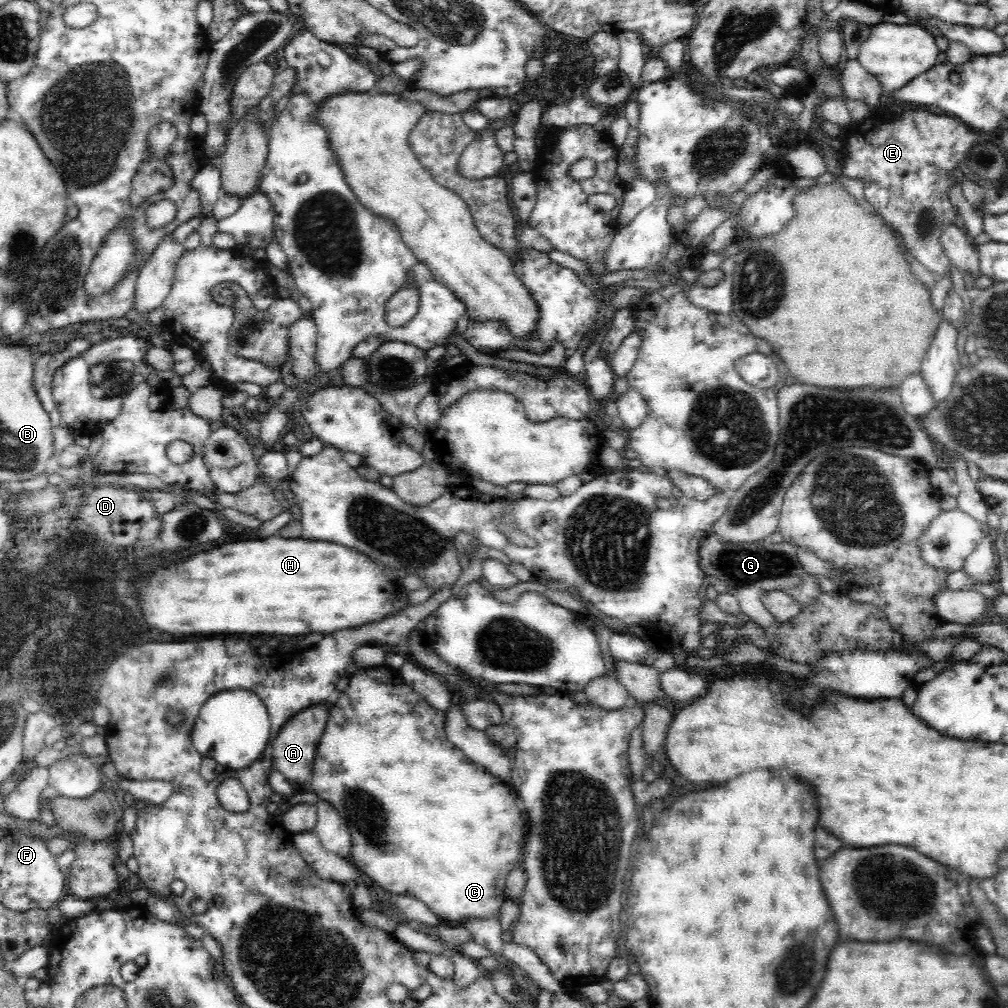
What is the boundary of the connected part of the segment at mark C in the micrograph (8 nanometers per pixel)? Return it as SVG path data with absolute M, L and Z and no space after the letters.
M384 664L357 668L348 675L348 688L334 696L328 717L328 724L319 740L314 758L313 774L310 778L311 790L319 799L332 803L349 830L351 849L349 861L360 871L364 872L364 880L370 879L380 890L392 894L394 897L411 896L421 900L428 910L440 922L470 922L470 920L499 919L500 910L507 900L505 893L506 878L512 870L520 865L522 856L522 842L526 832L523 808L517 802L517 797L511 787L504 784L499 777L489 774L481 765L466 756L466 753L456 745L446 740L443 731L444 713L434 708L423 696L416 694L400 678L399 671Z

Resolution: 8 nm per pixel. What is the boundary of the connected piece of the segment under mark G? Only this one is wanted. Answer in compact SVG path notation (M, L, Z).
M714 531L697 539L697 562L705 580L716 579L724 583L725 593L738 599L742 612L761 628L774 622L765 609L760 596L766 592L794 590L808 578L806 569L800 563L797 549L786 541L774 543L771 537L751 543L732 543L720 539Z

